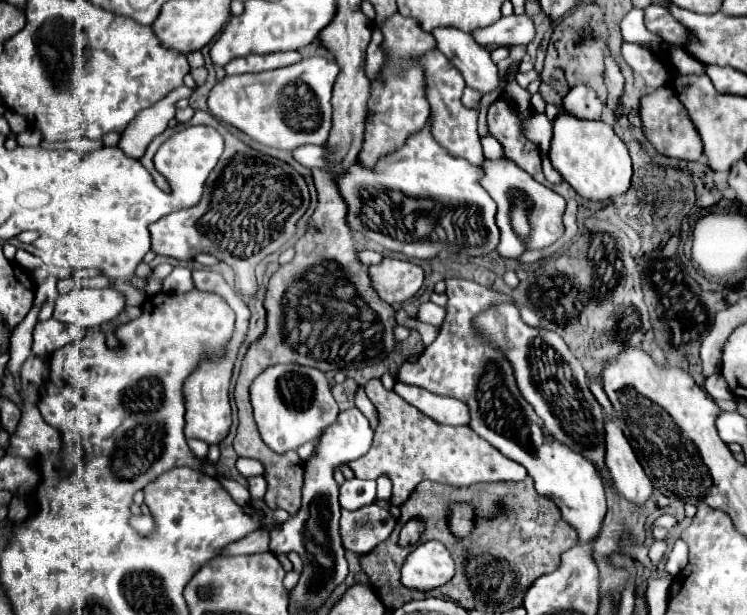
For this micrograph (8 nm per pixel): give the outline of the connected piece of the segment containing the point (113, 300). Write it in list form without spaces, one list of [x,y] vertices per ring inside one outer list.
[[[115,287],[105,289],[73,289],[57,297],[53,317],[61,323],[73,323],[81,329],[97,327],[115,319],[127,305],[127,299]]]

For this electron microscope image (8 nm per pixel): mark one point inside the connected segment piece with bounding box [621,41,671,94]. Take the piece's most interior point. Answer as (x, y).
(650, 73)

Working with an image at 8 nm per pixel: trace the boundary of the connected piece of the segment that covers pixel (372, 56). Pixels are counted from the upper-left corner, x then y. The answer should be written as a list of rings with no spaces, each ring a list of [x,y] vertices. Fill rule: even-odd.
[[[375,27],[373,29],[373,39],[369,43],[369,49],[367,49],[367,77],[373,79],[377,75],[377,71],[381,69],[385,61],[385,51],[381,49],[381,31]]]

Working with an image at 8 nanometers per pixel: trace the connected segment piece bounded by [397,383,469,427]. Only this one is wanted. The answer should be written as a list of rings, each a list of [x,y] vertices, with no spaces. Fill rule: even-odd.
[[[407,383],[397,385],[397,395],[403,397],[407,403],[415,405],[417,409],[421,409],[427,417],[431,417],[441,425],[455,427],[455,425],[469,423],[469,409],[465,407],[465,403],[453,397],[439,397],[421,387],[407,385]]]

